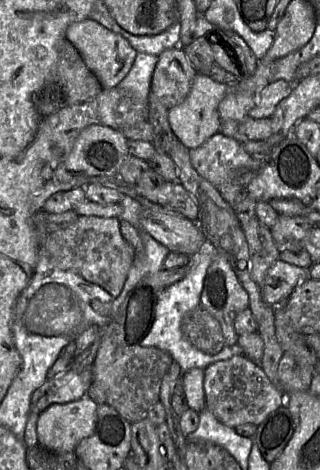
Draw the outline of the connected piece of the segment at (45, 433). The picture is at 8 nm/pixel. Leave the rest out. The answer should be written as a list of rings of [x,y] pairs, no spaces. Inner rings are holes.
[[[87,395],[75,401],[50,405],[39,414],[37,420],[38,445],[56,453],[75,451],[77,444],[95,429],[97,405]]]

